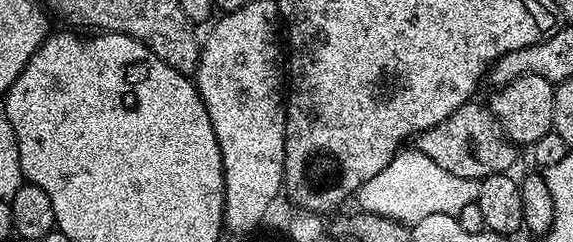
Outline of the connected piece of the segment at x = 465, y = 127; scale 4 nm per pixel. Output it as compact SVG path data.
M472 100L458 106L441 124L423 131L417 138L418 153L429 156L429 160L458 178L482 180L494 174L505 174L519 158L516 143L503 133L490 109L486 105L478 106L477 102Z

